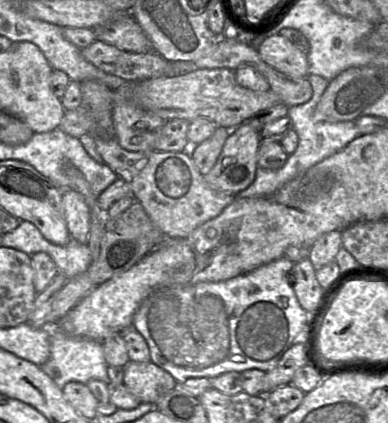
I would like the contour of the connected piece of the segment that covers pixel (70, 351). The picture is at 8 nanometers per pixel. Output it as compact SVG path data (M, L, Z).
M55 326L50 330L50 351L50 358L41 368L59 388L63 389L70 381L87 384L90 380L101 380L110 383L109 365L105 360L102 342L67 335Z

